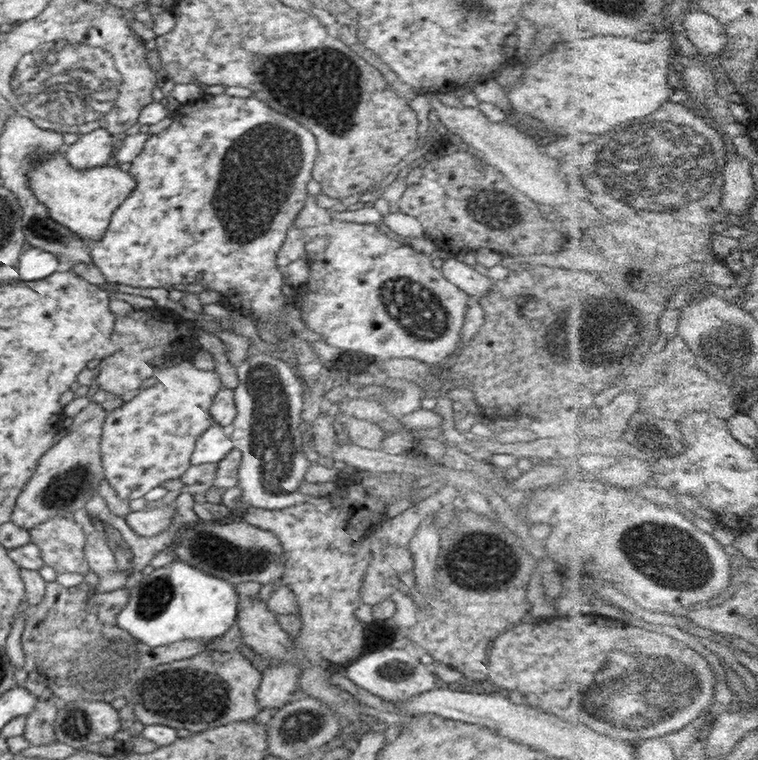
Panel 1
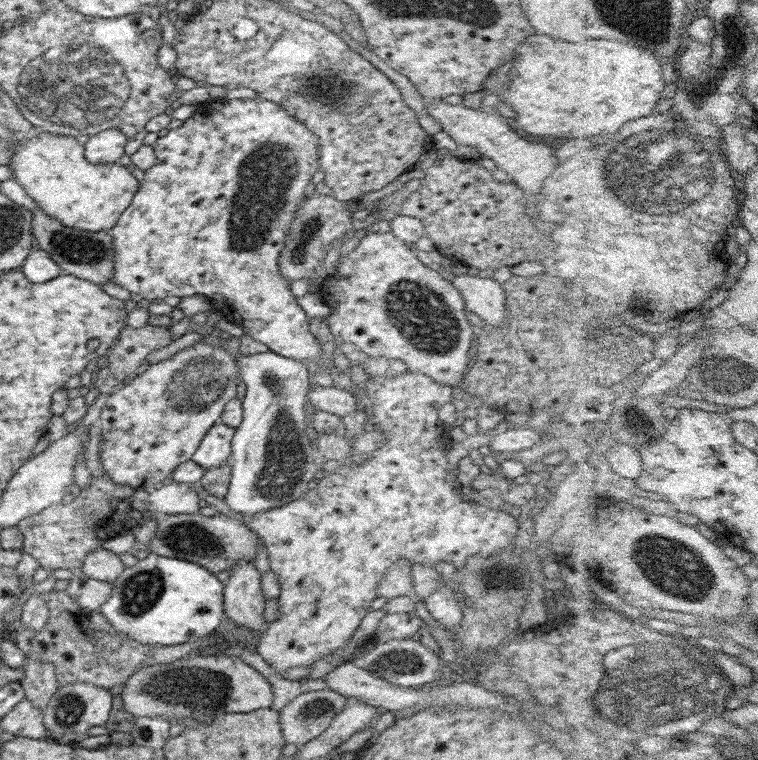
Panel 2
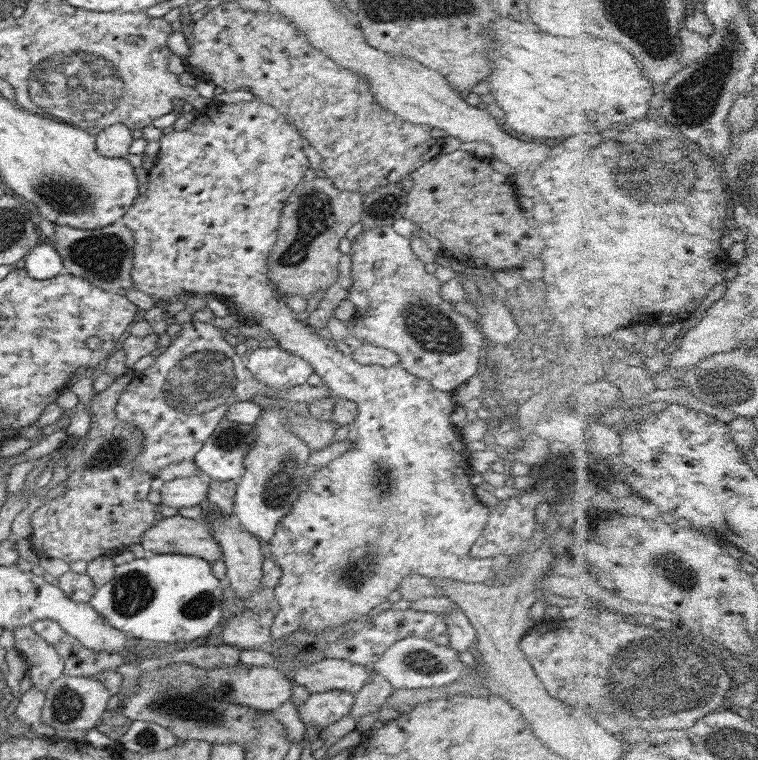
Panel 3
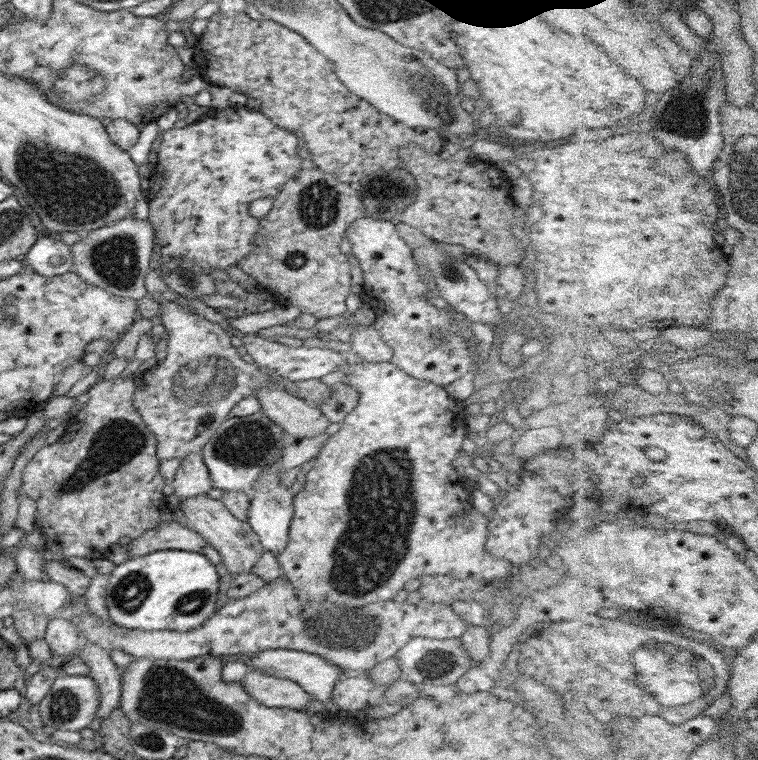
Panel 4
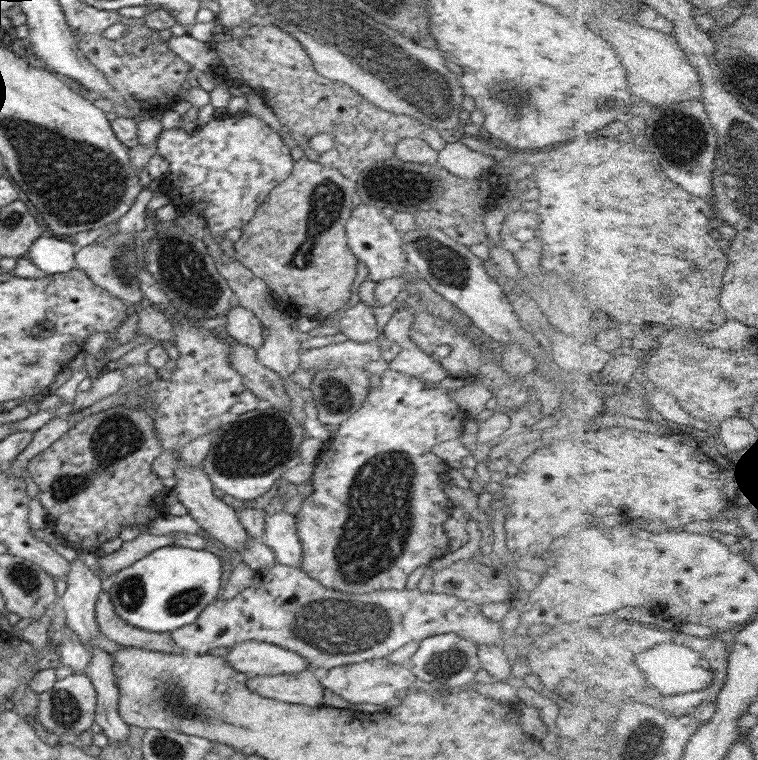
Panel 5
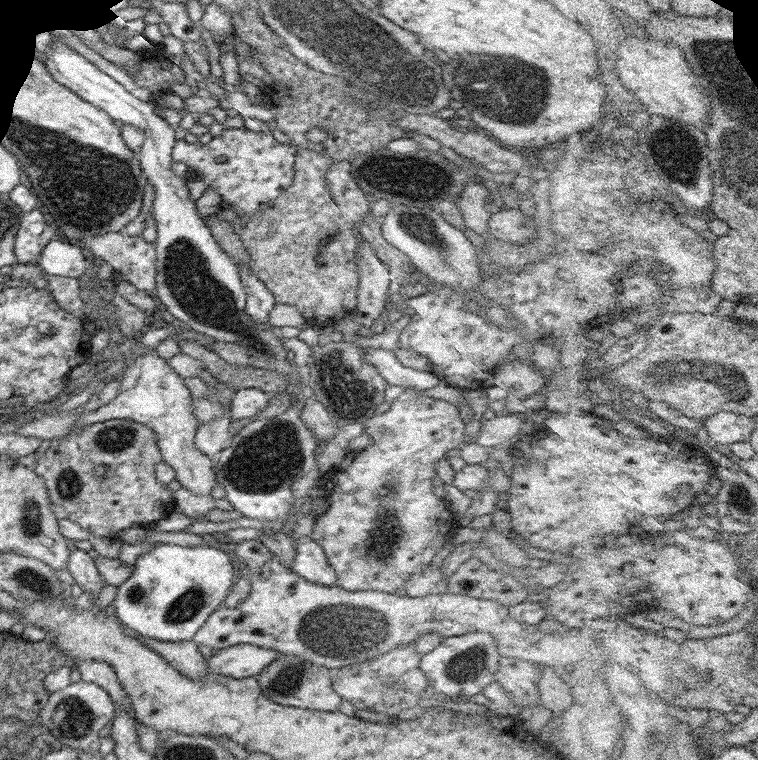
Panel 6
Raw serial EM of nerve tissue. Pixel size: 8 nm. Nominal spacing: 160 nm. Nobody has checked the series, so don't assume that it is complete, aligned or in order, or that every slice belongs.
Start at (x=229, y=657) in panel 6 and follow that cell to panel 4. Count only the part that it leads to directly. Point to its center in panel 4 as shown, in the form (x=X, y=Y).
(x=318, y=677)

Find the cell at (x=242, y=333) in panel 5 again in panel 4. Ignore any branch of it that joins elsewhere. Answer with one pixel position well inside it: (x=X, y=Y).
(x=298, y=364)

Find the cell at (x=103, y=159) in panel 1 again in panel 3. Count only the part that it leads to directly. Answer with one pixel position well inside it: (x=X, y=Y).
(x=114, y=141)

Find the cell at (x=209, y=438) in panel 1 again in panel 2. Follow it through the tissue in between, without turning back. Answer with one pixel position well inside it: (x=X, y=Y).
(x=215, y=450)

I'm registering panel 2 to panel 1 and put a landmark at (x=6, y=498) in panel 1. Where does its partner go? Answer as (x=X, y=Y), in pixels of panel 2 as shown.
(x=0, y=493)

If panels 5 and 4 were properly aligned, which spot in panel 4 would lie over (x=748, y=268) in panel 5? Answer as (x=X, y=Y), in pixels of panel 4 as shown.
(x=748, y=268)

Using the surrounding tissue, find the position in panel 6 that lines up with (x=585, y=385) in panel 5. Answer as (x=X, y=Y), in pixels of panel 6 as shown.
(x=578, y=379)

